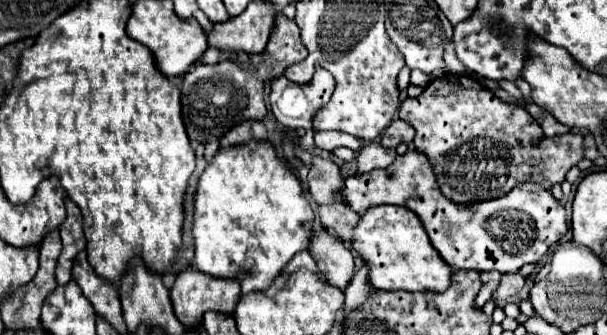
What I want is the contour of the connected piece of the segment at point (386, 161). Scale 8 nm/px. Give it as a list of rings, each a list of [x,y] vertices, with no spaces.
[[[368,143],[360,149],[360,153],[356,155],[356,161],[358,161],[358,173],[364,175],[372,169],[384,169],[388,167],[394,159],[396,159],[396,151],[394,149],[384,149],[382,145],[376,145],[376,143]]]

